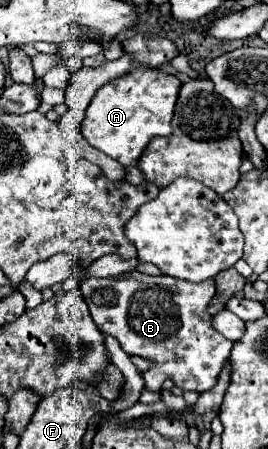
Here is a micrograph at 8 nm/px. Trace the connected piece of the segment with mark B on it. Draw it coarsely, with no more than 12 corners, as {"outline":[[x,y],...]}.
{"outline":[[85,279],[95,325],[153,363],[145,385],[213,389],[233,347],[213,279]]}

